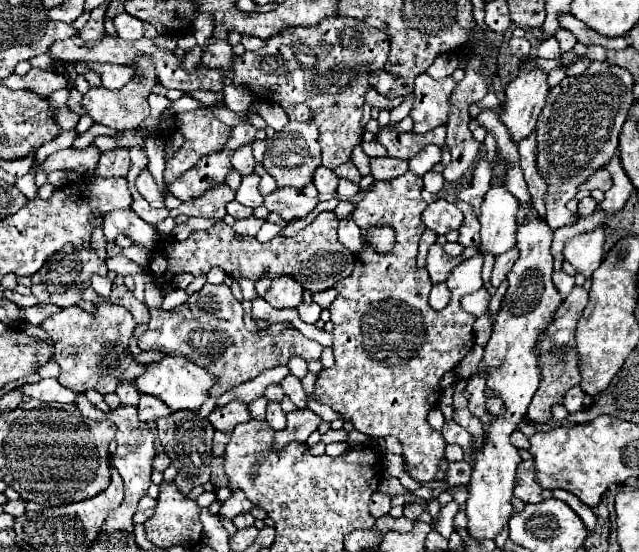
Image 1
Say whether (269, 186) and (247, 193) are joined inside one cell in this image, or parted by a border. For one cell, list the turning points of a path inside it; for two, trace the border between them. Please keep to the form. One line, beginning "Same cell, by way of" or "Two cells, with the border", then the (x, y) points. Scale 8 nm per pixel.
Two cells, with the border (253, 173), (258, 173), (260, 175), (260, 183), (258, 186), (258, 190), (260, 191), (260, 194), (262, 194), (262, 196), (264, 197)

